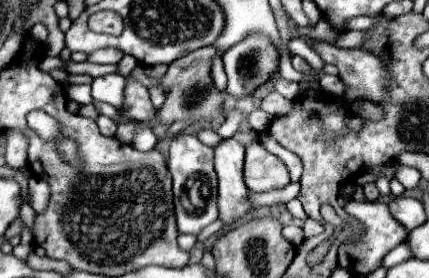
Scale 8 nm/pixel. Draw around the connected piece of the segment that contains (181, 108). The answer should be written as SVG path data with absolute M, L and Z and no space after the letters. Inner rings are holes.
M212 46L200 48L196 52L190 52L190 54L182 56L182 58L178 58L176 62L172 62L170 70L166 72L166 76L160 82L156 82L156 80L144 80L144 70L140 66L134 68L132 76L138 78L142 84L146 84L146 86L162 84L162 86L170 88L164 106L158 110L158 122L170 126L176 120L190 120L190 122L196 124L196 122L212 118L216 112L220 112L222 100L224 100L224 92L216 90L212 86L212 78L210 78L210 66L212 66L212 58L216 54L222 54L222 52L216 52Z

